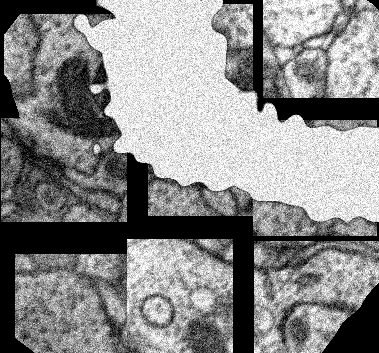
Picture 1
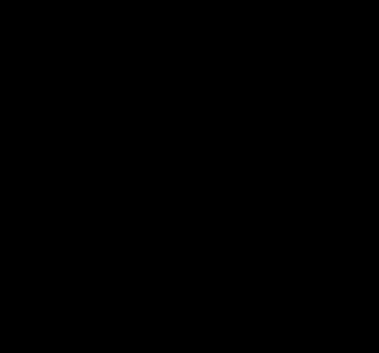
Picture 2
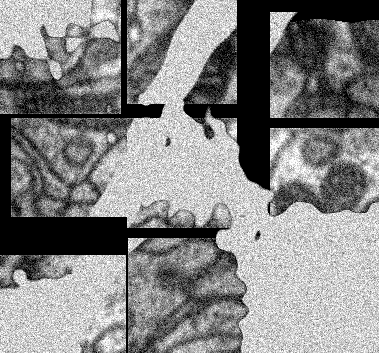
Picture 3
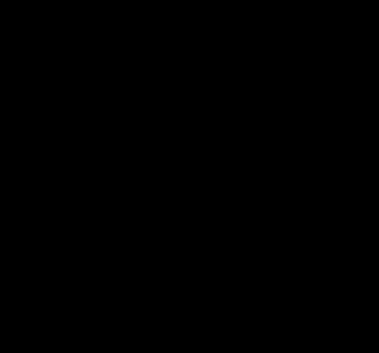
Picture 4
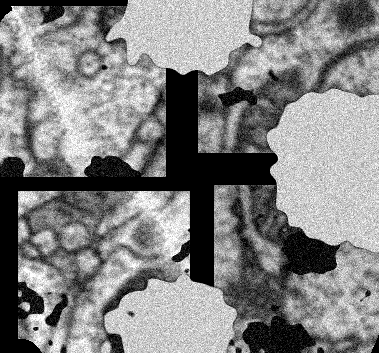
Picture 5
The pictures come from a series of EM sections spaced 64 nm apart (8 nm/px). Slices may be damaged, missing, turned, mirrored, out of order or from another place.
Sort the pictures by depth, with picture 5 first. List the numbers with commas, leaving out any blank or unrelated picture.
5, 1, 3

